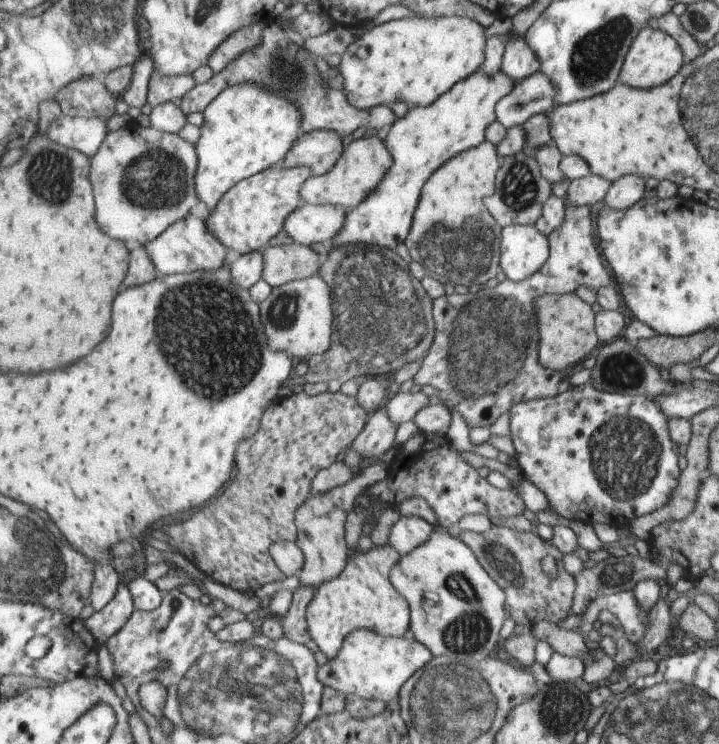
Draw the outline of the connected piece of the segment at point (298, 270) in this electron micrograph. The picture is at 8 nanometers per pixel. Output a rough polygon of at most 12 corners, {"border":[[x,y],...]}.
{"border":[[308,245],[263,250],[273,288],[312,277],[320,258]]}

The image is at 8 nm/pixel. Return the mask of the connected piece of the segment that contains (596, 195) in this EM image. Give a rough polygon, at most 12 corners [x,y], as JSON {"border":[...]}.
{"border":[[588,174],[572,179],[564,197],[570,207],[592,207],[612,183]]}

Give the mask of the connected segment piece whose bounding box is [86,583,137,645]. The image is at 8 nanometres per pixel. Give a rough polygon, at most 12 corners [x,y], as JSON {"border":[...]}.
{"border":[[128,584],[86,624],[99,644],[117,636],[137,607]]}

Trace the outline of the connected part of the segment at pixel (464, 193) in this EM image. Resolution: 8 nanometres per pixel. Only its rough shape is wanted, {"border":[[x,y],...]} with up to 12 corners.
{"border":[[486,140],[421,189],[405,244],[427,277],[503,279]]}

